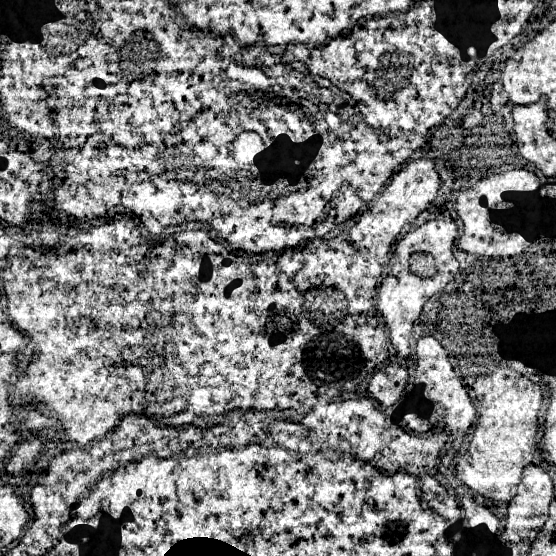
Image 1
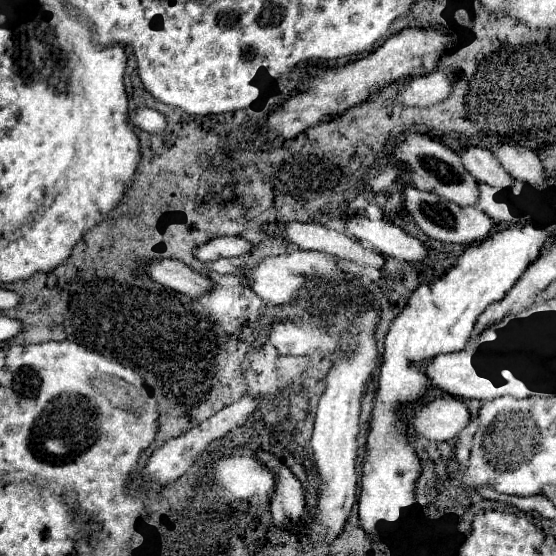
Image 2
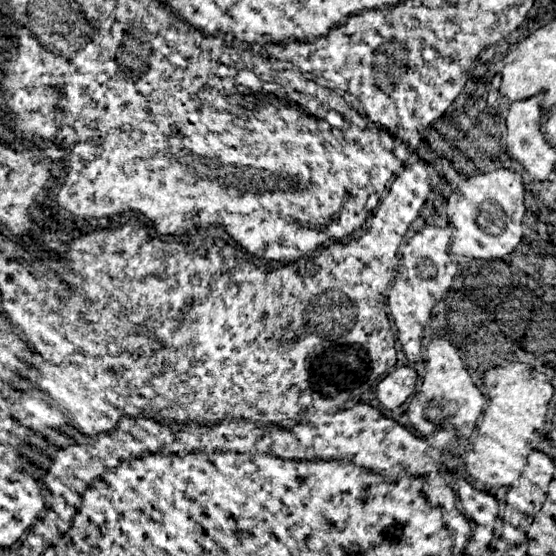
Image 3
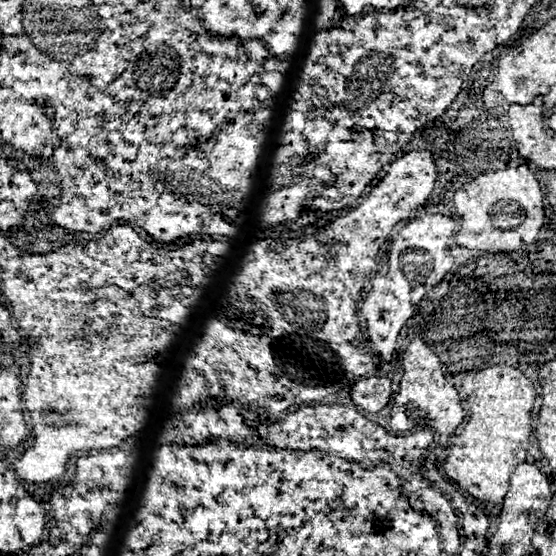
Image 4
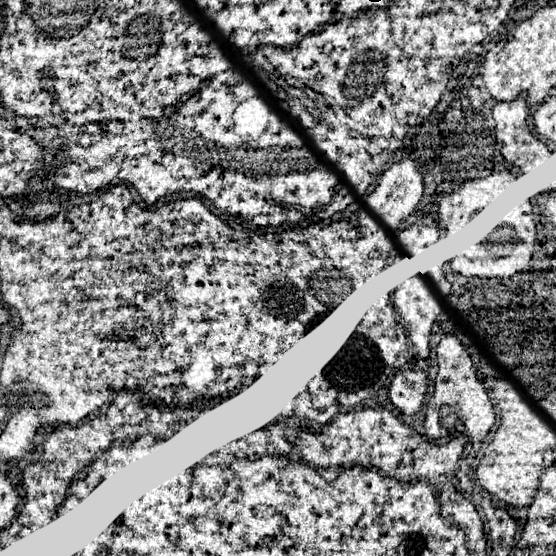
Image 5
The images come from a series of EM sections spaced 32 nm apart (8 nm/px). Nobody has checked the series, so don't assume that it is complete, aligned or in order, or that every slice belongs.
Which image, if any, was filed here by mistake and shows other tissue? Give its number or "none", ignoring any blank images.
2

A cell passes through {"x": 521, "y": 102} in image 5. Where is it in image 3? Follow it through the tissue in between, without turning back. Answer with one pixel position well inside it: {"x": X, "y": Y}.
{"x": 524, "y": 143}

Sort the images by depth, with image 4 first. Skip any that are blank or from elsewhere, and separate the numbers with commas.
4, 5, 1, 3

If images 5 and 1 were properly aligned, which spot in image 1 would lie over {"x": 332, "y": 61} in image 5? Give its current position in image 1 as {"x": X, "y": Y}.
{"x": 361, "y": 62}

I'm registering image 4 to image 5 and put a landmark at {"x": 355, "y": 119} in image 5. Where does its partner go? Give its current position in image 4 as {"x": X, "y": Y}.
{"x": 361, "y": 114}

